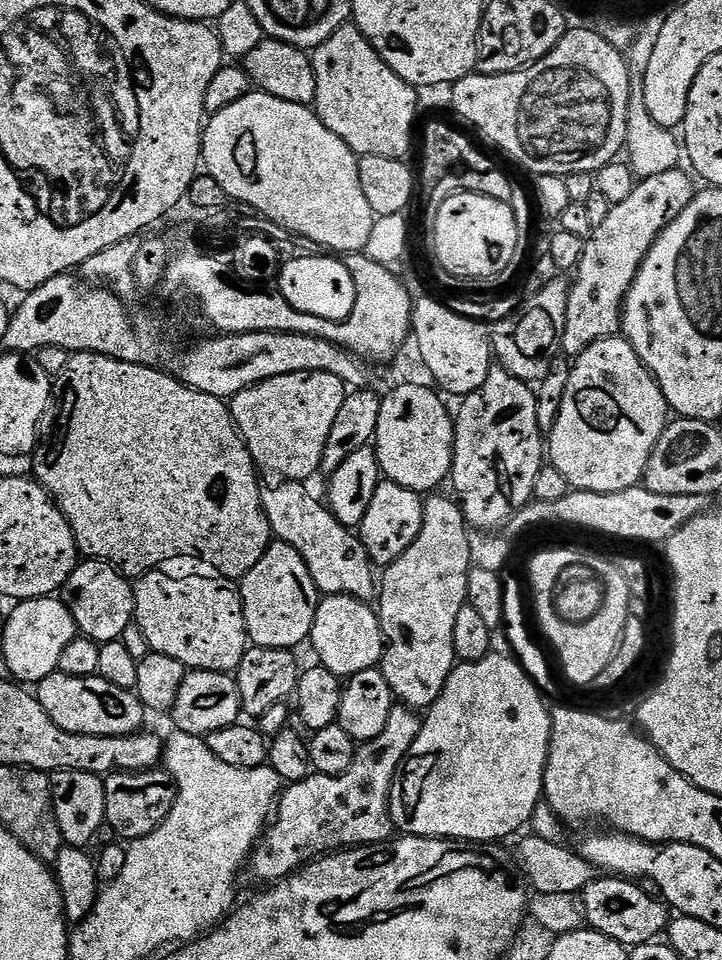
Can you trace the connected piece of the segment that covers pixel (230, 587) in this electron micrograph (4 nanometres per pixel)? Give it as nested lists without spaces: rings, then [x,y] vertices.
[[[179,556],[145,572],[135,581],[134,623],[146,634],[153,652],[178,658],[185,669],[235,673],[250,647],[237,585],[193,556]]]

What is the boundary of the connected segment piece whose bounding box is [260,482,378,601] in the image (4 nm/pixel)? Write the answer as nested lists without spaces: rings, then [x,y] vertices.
[[[280,482],[277,485],[277,488],[265,487],[261,491],[262,510],[270,522],[273,537],[294,546],[294,550],[302,554],[302,562],[306,562],[317,592],[324,596],[353,596],[371,601],[377,595],[378,580],[372,577],[374,565],[359,535],[341,526],[328,507],[304,492],[303,483]]]

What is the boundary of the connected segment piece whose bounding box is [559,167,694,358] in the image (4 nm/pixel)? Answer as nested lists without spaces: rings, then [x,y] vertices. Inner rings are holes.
[[[679,167],[656,177],[641,179],[630,198],[614,204],[602,226],[593,228],[586,237],[584,253],[574,269],[576,281],[573,279],[568,286],[564,333],[560,335],[559,343],[562,352],[564,348],[565,357],[575,358],[594,342],[621,331],[624,296],[662,230],[666,230],[666,226],[670,226],[670,222],[674,222],[674,218],[678,218],[691,202],[694,195],[691,179],[693,177]]]

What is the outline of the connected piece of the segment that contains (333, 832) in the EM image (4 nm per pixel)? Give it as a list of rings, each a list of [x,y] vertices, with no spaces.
[[[399,702],[393,703],[386,730],[382,730],[378,738],[363,741],[357,747],[354,762],[346,774],[313,774],[302,782],[287,785],[281,791],[266,835],[252,850],[250,872],[252,868],[258,879],[268,880],[264,882],[284,880],[321,856],[393,839],[388,795],[394,774],[406,758],[414,738],[418,738],[421,723],[421,717],[413,709]]]

